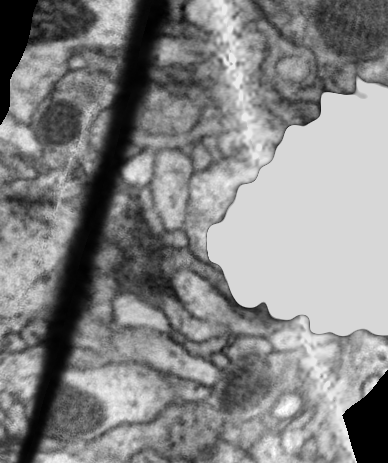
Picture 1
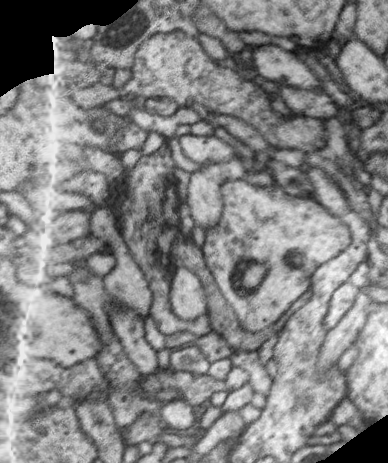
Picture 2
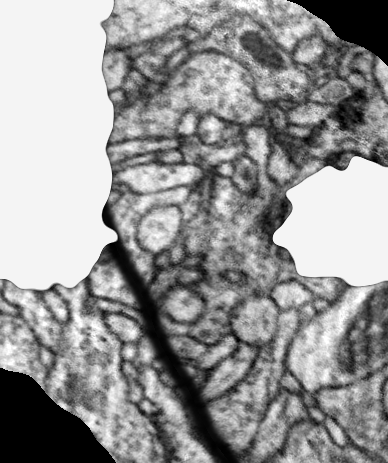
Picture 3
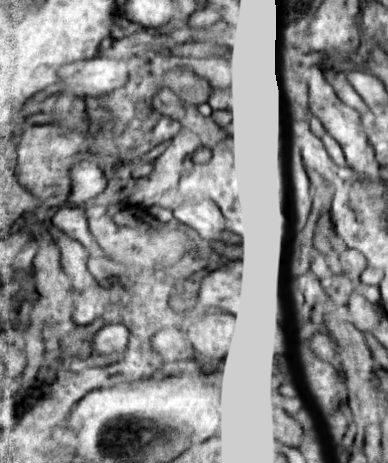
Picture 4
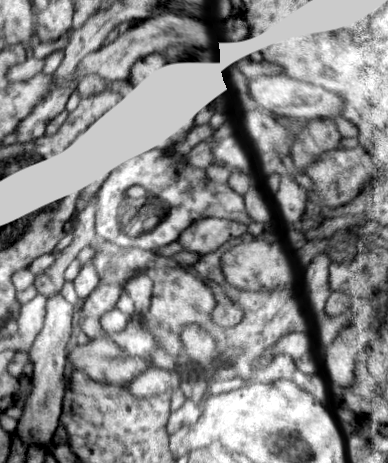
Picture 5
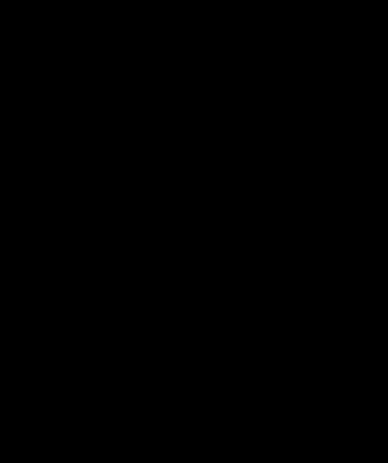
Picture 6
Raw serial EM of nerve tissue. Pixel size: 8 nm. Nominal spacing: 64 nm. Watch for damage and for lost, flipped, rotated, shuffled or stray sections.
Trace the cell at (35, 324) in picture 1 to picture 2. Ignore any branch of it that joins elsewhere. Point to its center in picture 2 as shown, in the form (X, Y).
(0, 217)

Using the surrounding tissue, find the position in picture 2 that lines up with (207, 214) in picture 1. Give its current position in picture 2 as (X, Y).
(231, 225)

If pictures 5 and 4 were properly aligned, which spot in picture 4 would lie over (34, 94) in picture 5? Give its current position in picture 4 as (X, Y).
(355, 112)

